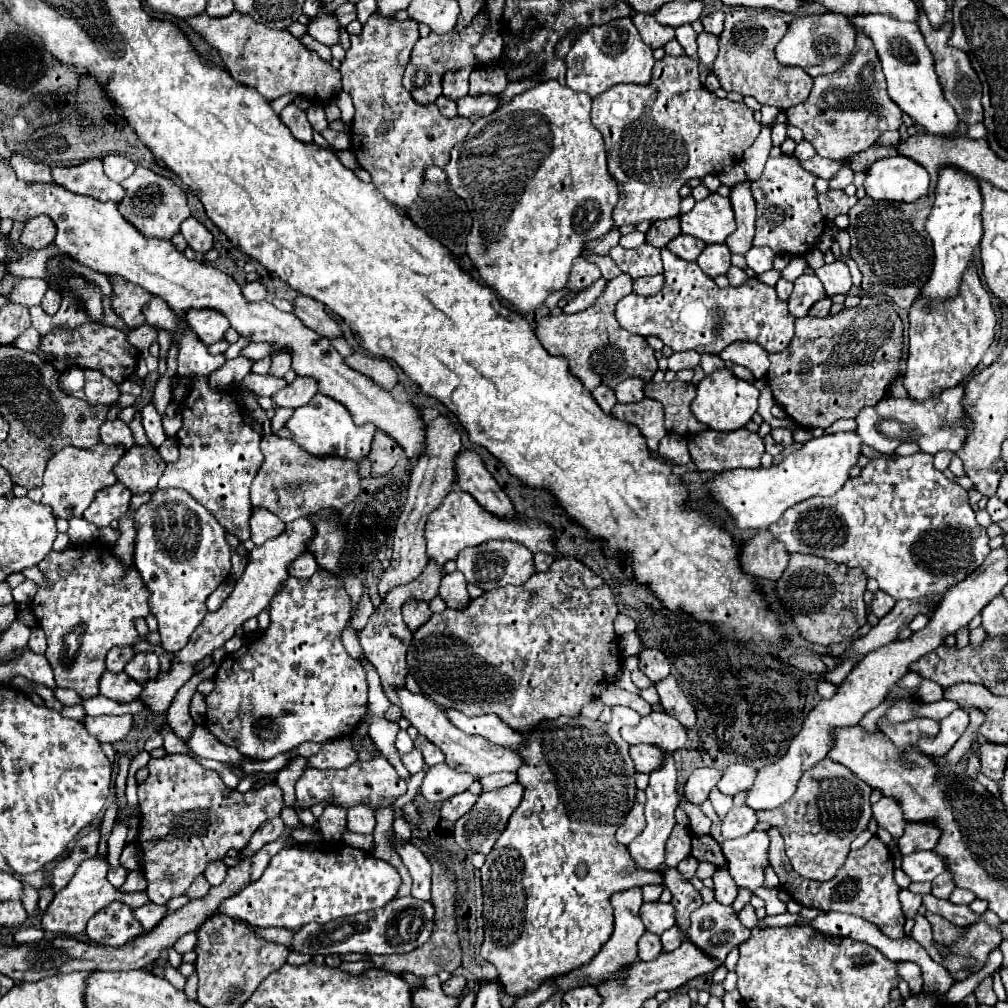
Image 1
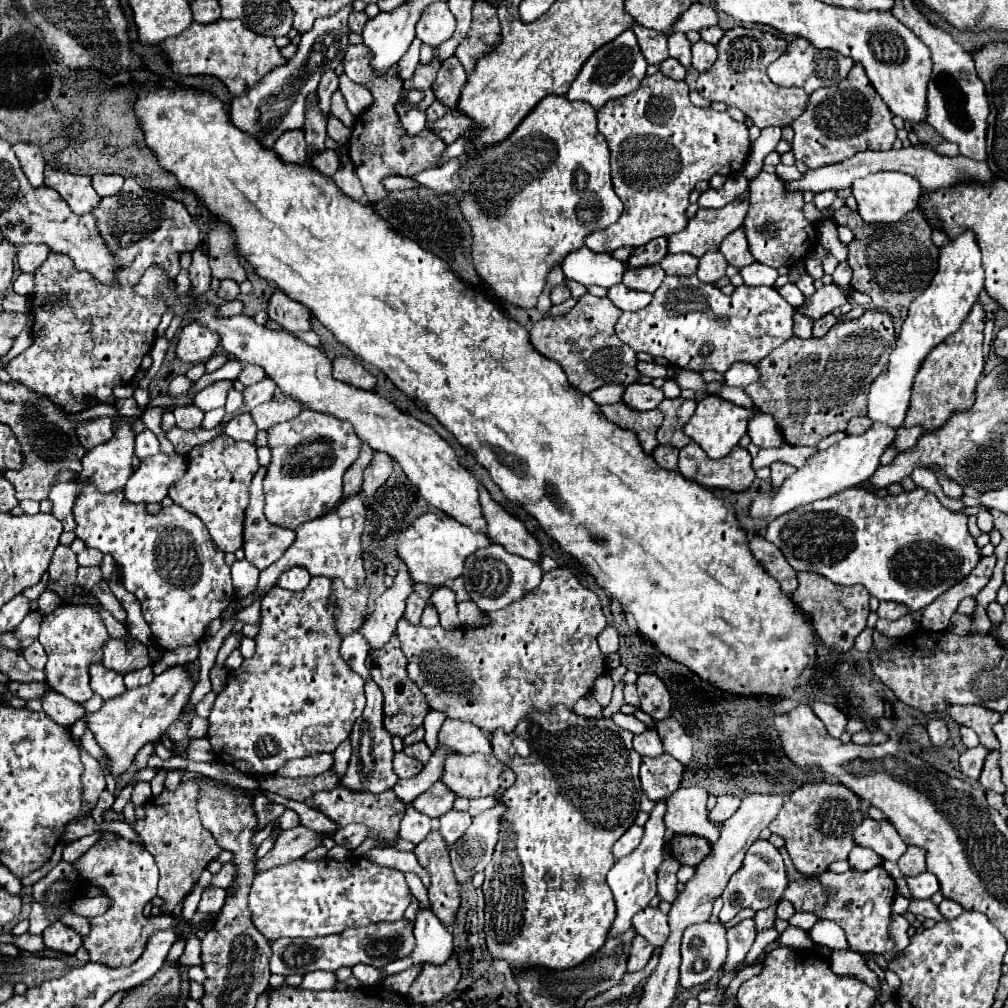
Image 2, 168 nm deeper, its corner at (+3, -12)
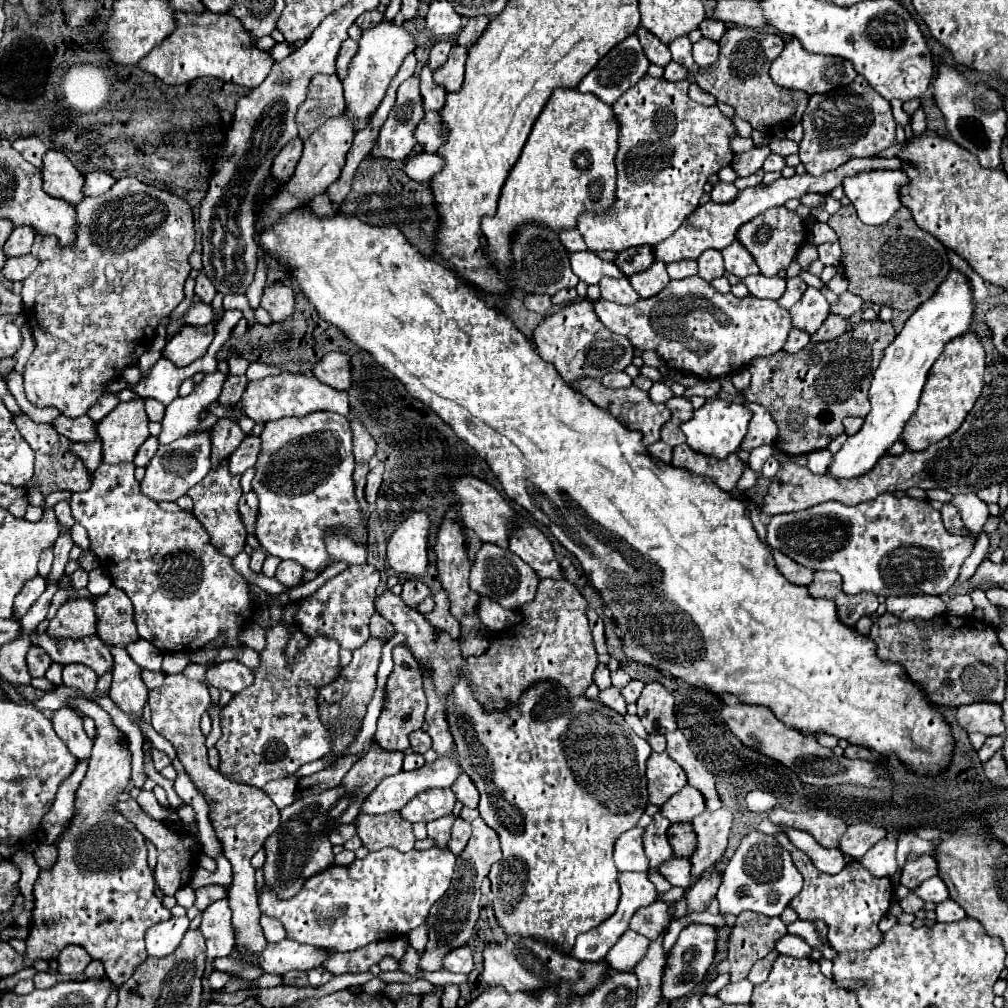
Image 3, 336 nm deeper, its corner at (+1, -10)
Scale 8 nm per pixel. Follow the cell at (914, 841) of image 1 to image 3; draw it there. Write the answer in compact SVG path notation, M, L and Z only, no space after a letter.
M930 854L912 856L912 858L908 858L906 866L902 868L900 884L906 888L914 888L914 886L920 886L926 878L932 878L934 874L938 874L938 866Z

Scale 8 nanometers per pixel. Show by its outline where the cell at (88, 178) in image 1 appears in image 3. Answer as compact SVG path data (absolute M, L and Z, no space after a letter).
M48 150L44 156L44 190L54 198L62 198L72 206L78 206L84 200L84 176L72 166L68 156L60 150Z

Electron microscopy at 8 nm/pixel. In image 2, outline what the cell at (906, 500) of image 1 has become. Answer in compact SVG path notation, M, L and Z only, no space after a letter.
M848 488L838 496L816 500L772 520L764 538L784 554L794 570L818 572L842 586L862 584L878 600L906 604L912 612L926 608L942 592L964 580L980 560L980 550L966 528L966 516L944 508L936 496L924 488L902 492L898 496L888 494L884 498L862 488Z

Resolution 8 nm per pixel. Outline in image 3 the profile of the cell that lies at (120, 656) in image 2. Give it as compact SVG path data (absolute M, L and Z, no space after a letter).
M112 586L104 596L96 598L94 610L98 618L98 636L106 646L126 648L140 640L134 624L132 602L124 590Z

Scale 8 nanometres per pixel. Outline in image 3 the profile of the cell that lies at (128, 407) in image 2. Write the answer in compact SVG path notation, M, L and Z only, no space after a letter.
M104 394L102 398L98 398L98 402L90 408L90 418L94 418L94 422L100 422L108 412L112 412L116 406L120 404L116 394Z

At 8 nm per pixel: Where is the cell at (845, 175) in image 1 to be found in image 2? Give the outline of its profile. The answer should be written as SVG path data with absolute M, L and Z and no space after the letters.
M828 190L828 192L820 192L820 194L816 194L814 196L814 206L820 210L820 212L824 212L830 204L832 204L832 200L836 198L836 192L834 190Z

